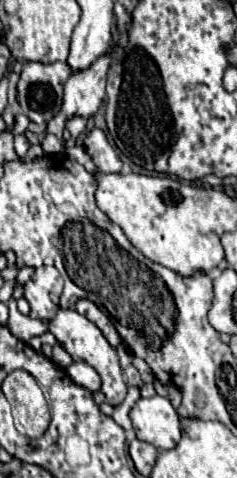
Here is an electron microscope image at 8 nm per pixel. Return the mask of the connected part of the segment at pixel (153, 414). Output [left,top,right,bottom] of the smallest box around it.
[130,396,180,450]

